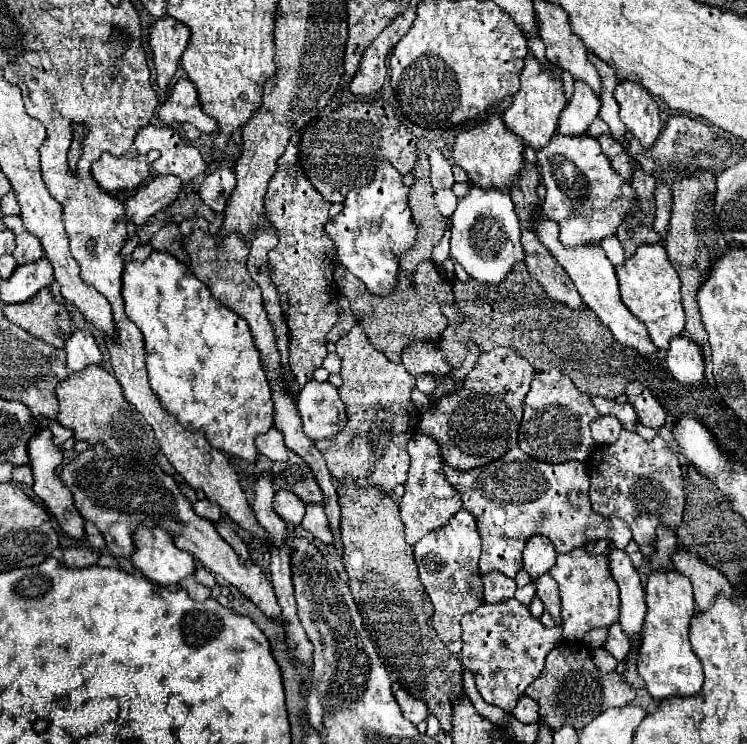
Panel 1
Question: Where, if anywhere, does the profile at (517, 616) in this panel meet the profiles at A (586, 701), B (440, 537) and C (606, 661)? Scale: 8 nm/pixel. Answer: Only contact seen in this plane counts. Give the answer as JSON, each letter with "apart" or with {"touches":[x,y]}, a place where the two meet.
{"A":{"touches":[543,666]},"B":{"touches":[461,626]},"C":"apart"}

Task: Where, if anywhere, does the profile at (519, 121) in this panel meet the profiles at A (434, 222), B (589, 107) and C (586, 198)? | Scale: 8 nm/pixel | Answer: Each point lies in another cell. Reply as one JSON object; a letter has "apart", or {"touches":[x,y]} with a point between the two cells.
{"A":"apart","B":{"touches":[558,116]},"C":{"touches":[547,144]}}

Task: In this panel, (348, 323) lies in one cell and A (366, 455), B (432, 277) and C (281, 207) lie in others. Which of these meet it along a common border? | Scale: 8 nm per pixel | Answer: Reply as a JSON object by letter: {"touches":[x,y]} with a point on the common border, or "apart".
{"A":{"touches":[346,333]},"B":{"touches":[350,307]},"C":{"touches":[337,318]}}

